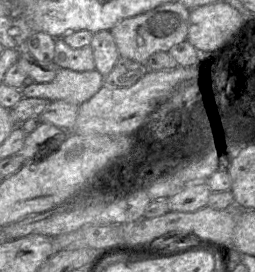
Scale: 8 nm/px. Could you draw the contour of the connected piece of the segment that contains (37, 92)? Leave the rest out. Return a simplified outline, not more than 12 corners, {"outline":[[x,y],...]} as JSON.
{"outline":[[60,68],[51,82],[21,89],[28,98],[81,105],[104,84],[97,70]]}

